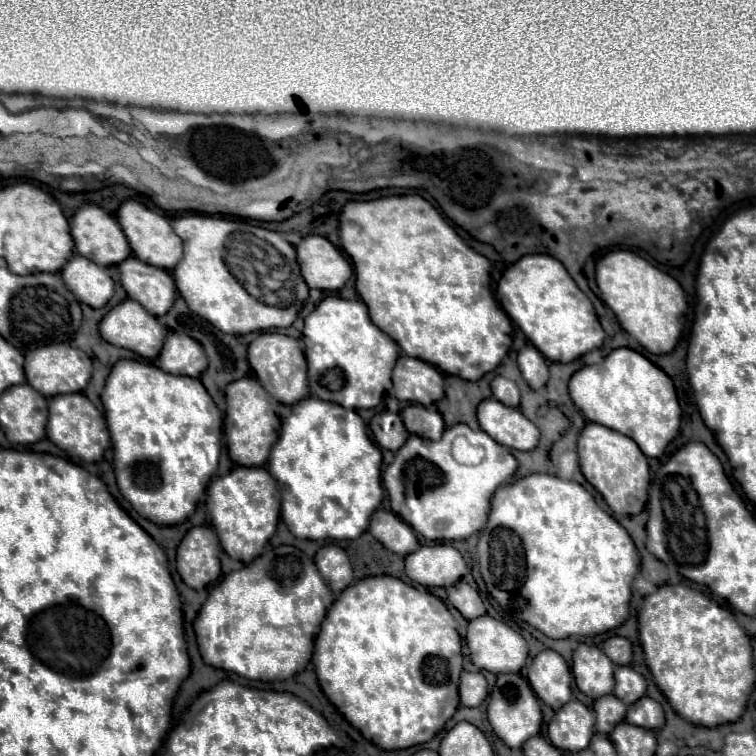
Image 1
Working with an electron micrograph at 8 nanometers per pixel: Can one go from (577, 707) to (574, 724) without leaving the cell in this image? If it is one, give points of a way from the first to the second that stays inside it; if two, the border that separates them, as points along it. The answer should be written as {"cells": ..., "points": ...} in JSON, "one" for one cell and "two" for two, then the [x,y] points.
{"cells":"one","points":[[569,709]]}

